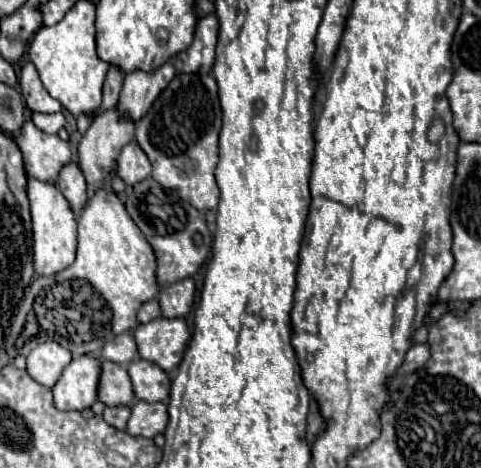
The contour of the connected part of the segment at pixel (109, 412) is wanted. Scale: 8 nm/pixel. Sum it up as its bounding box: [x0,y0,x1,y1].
[104,407,130,431]

